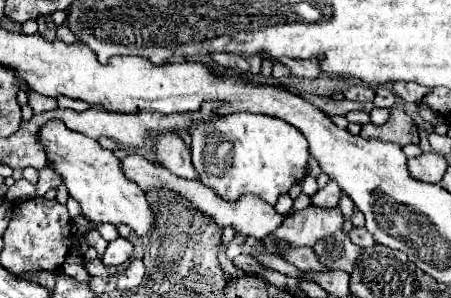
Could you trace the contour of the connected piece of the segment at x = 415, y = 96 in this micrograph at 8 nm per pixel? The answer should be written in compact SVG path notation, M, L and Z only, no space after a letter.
M395 82L394 91L408 103L416 103L423 99L432 89L414 82Z

